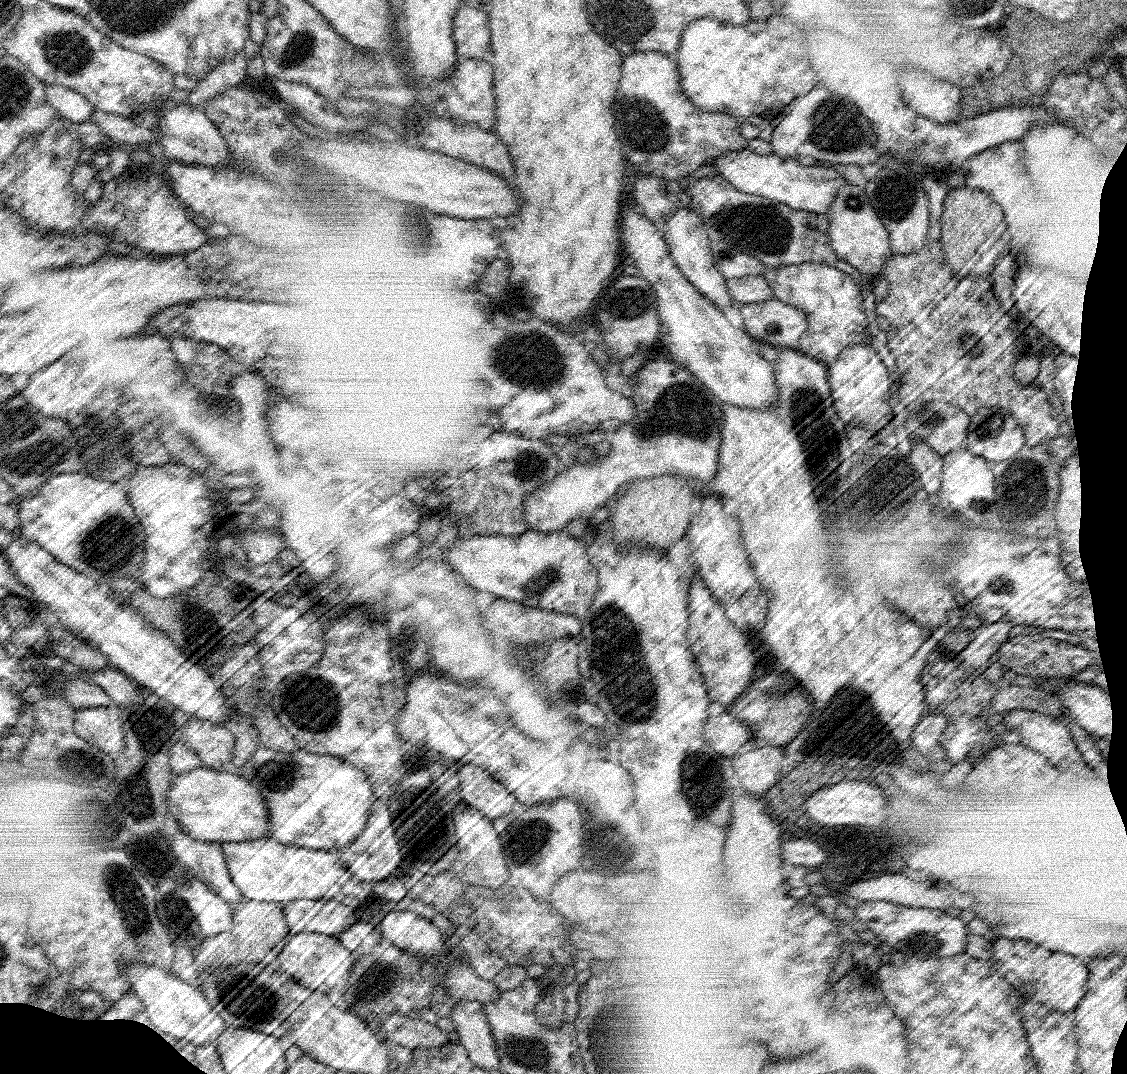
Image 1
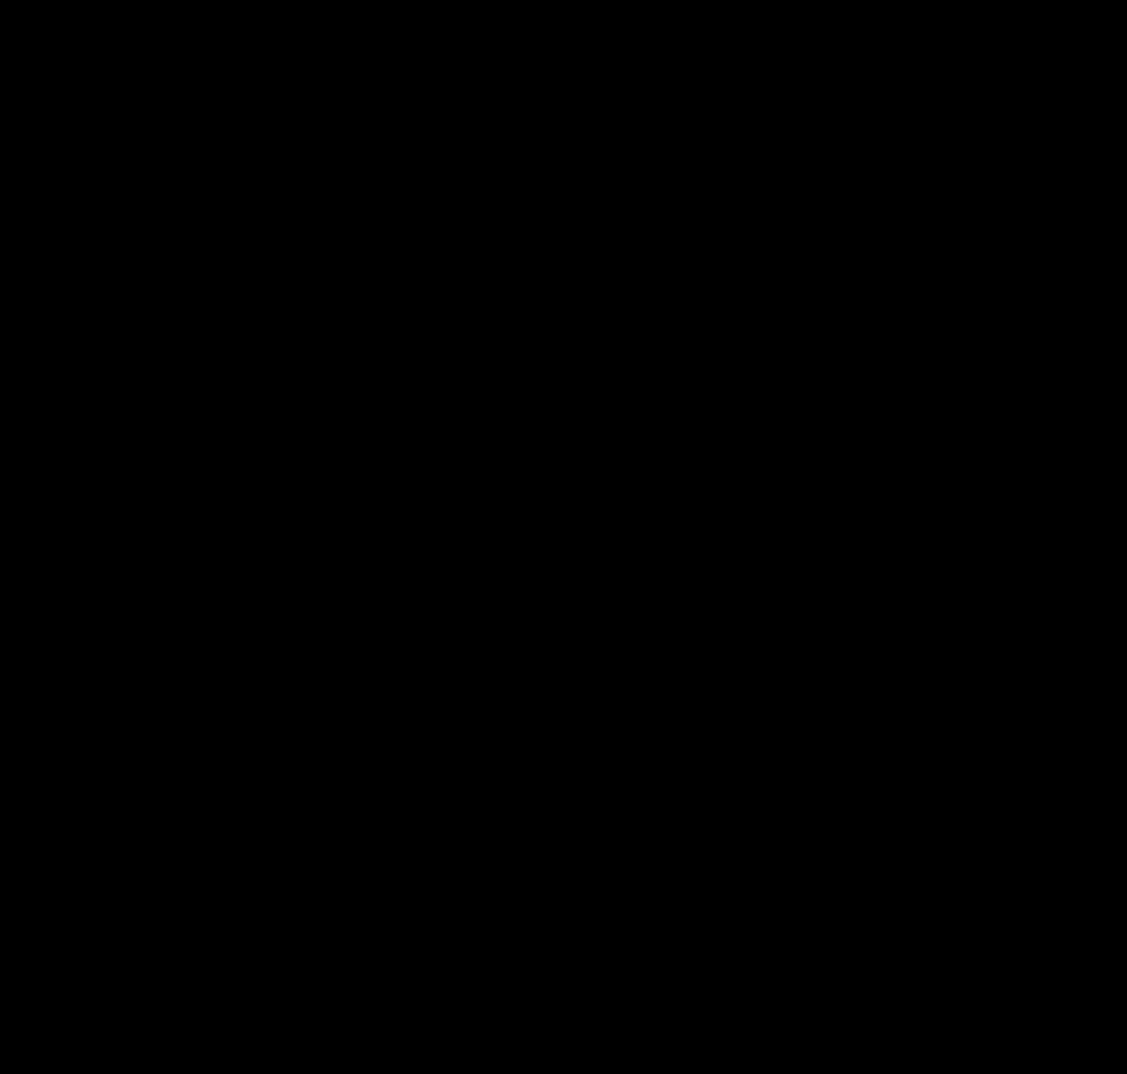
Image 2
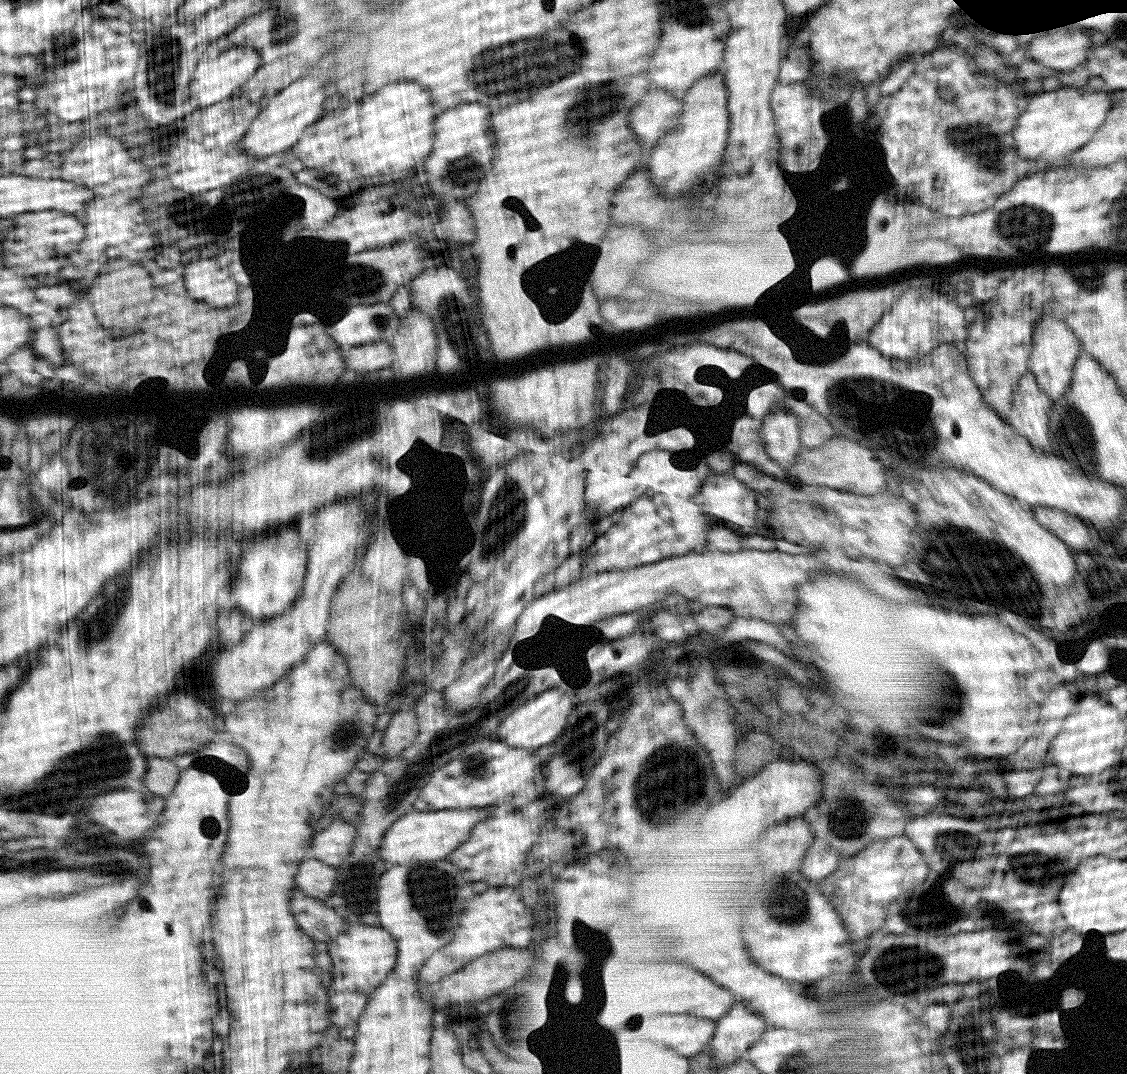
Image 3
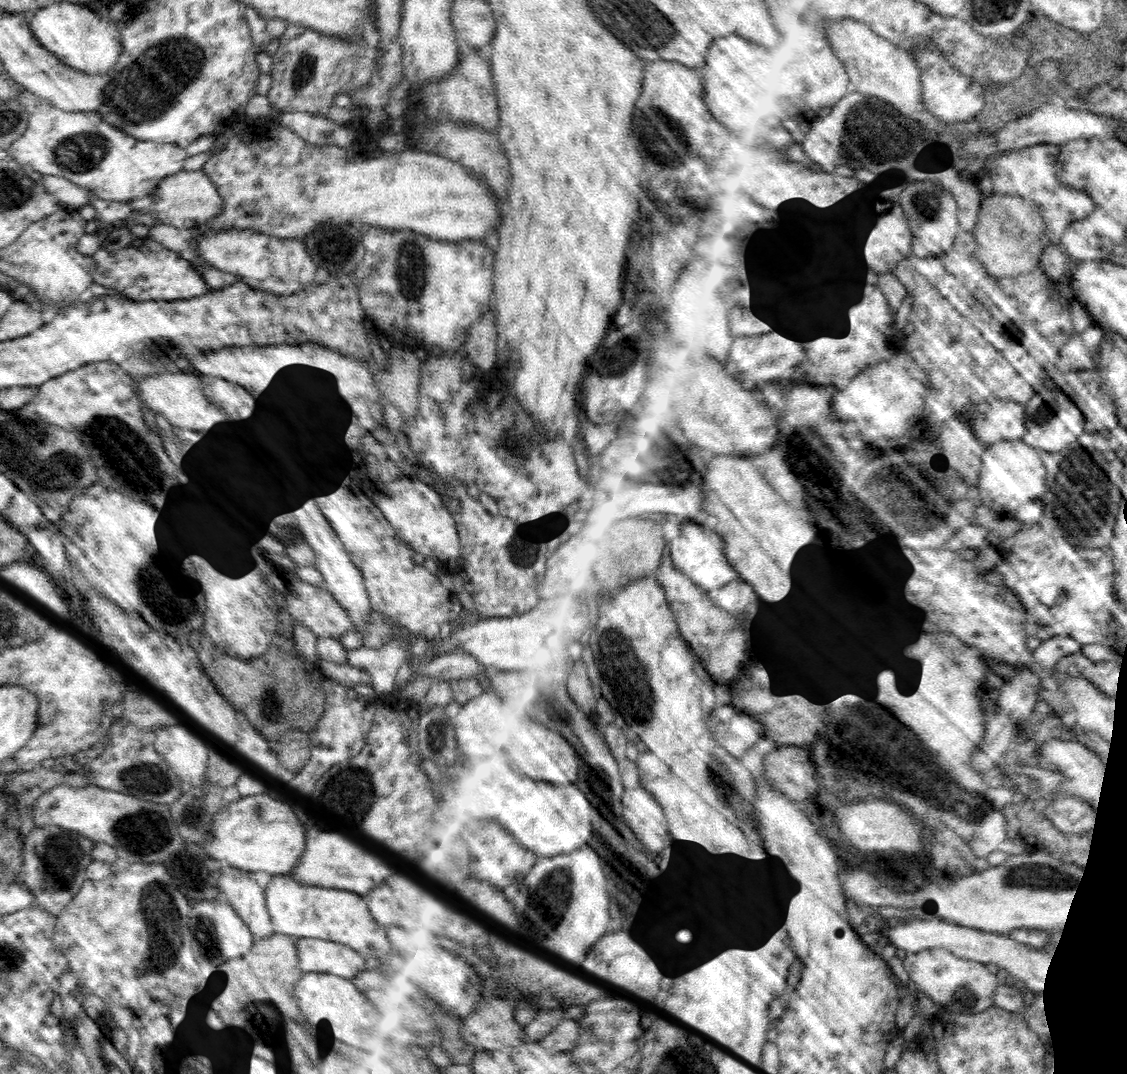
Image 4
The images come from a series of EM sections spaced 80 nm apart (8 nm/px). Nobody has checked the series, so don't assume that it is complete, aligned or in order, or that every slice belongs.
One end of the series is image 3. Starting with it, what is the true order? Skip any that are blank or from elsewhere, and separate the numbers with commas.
3, 4, 1

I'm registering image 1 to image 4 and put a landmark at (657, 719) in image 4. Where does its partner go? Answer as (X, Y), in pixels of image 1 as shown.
(648, 716)

